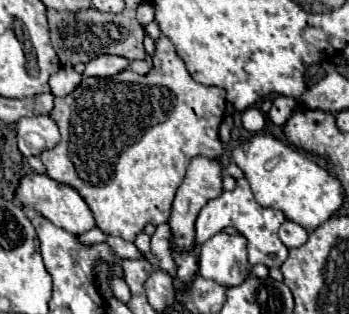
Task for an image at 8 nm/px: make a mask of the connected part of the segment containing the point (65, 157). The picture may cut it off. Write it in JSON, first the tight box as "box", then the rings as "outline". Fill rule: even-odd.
{"box":[40,38,226,242],"outline":[[[168,38],[156,42],[156,54],[152,60],[154,66],[146,76],[138,76],[126,68],[110,78],[82,78],[82,84],[72,94],[56,98],[50,114],[60,126],[62,140],[40,156],[48,170],[46,174],[52,180],[72,186],[84,198],[94,214],[96,226],[104,234],[120,236],[130,242],[148,222],[158,226],[168,220],[176,190],[180,188],[186,166],[194,156],[218,158],[222,154],[218,126],[222,124],[226,110],[226,92],[222,88],[198,84],[188,74]]]}

